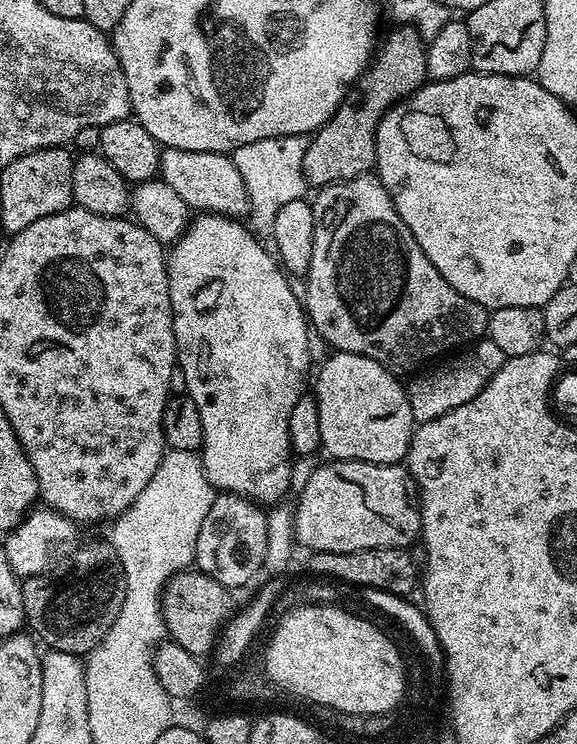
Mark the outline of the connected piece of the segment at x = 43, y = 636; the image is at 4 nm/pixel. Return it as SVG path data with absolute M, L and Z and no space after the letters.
M104 539L74 549L58 564L21 583L24 618L45 649L84 658L100 645L122 610L128 589L122 562L114 546Z

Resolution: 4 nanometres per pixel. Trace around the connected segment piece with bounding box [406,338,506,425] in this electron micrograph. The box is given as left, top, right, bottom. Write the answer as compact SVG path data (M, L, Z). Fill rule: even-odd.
M481 338L467 350L449 355L440 362L445 364L407 381L406 391L413 421L417 425L425 424L434 418L442 418L442 414L450 414L450 410L454 410L454 406L462 406L462 402L470 402L474 394L478 394L478 390L482 390L482 386L486 386L486 382L490 382L490 378L504 365L505 359L502 350L498 350L492 340Z

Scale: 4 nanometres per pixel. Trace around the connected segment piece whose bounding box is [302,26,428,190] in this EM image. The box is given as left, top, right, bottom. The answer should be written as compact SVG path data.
M396 26L393 29L393 32L385 40L383 37L379 41L374 59L364 69L363 74L357 78L355 84L348 89L338 106L338 110L308 140L306 158L302 160L302 170L305 181L311 187L313 184L313 189L319 190L328 187L329 184L340 184L343 180L349 180L355 176L369 175L376 167L376 131L382 118L398 101L409 96L411 92L418 91L428 80L426 42L411 26Z

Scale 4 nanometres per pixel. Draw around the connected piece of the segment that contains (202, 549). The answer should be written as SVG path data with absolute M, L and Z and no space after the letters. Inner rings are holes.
M220 492L202 522L202 530L198 530L195 567L214 578L214 582L222 582L222 586L229 590L250 583L262 572L266 558L270 523L264 512L267 511L254 500L232 492Z

